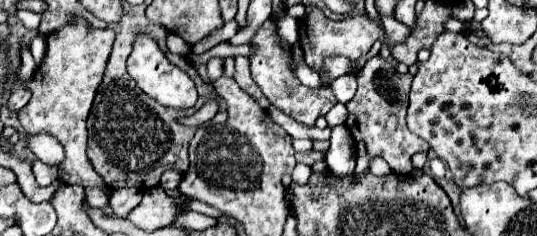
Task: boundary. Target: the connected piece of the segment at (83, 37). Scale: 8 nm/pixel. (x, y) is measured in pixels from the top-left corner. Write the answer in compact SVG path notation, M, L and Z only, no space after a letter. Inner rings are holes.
M81 17L73 19L71 23L67 23L65 27L57 29L57 31L49 33L47 39L45 39L45 43L47 43L45 59L35 69L31 81L26 85L26 88L32 92L31 99L23 109L17 111L19 123L23 125L23 129L27 133L41 133L41 131L51 133L63 145L65 159L59 165L59 177L61 177L63 183L81 185L81 187L103 187L103 189L107 189L107 193L111 193L111 189L105 187L103 179L97 177L95 169L87 161L87 153L85 153L85 149L87 149L87 127L85 127L85 121L87 121L91 103L95 99L95 91L97 91L97 87L99 87L99 83L103 79L103 71L105 71L105 65L107 65L107 59L109 59L109 53L111 53L113 39L115 39L113 29L93 29Z

